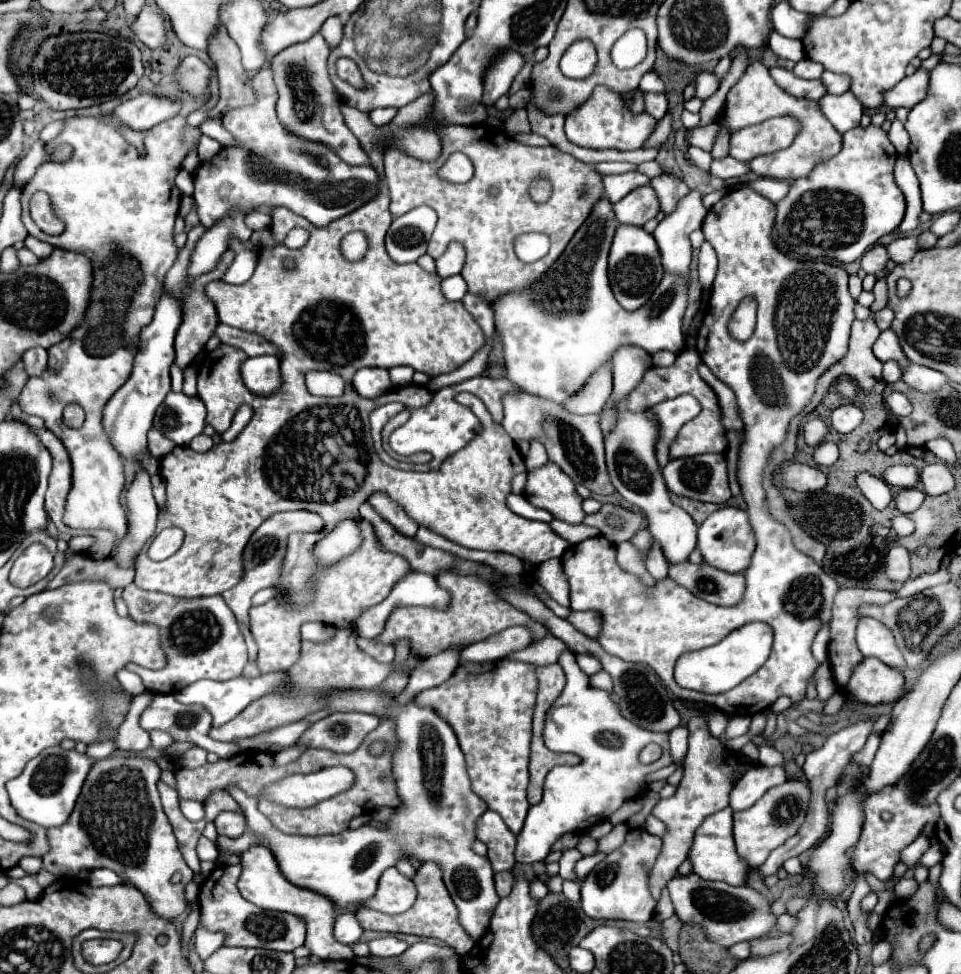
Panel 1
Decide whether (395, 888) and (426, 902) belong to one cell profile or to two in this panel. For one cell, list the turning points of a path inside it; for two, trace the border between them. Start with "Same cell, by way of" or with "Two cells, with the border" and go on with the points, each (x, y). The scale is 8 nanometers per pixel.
Two cells, with the border (361, 905), (362, 907), (372, 908), (388, 915), (406, 912), (415, 903), (417, 897), (417, 889), (412, 879)

